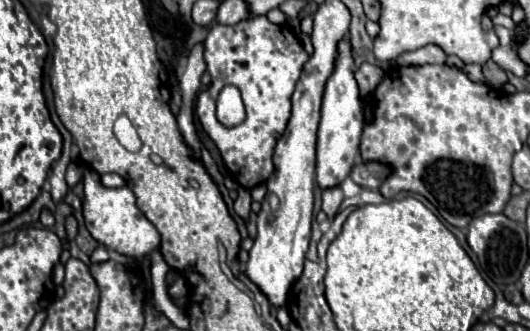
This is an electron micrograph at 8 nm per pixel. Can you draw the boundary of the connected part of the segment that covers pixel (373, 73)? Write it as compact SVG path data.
M362 63L356 71L356 83L360 87L360 97L366 99L374 93L374 89L378 87L380 79L384 77L384 71L380 69L380 65L370 65L370 63Z

